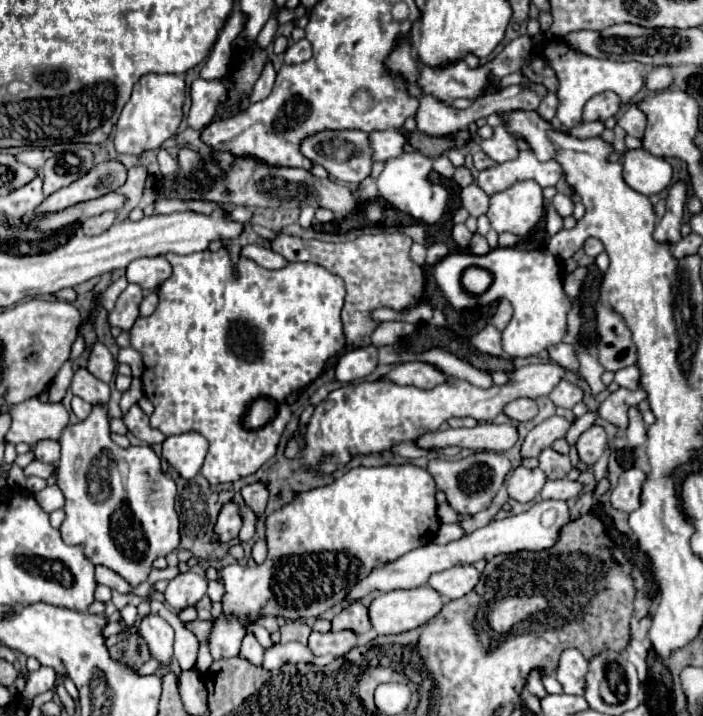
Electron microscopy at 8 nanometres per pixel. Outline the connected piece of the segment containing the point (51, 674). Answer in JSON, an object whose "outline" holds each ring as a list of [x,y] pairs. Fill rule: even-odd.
{"outline":[[[41,666],[37,672],[29,674],[23,696],[25,698],[33,698],[37,694],[43,694],[45,690],[51,690],[55,686],[55,680],[57,680],[57,672],[53,668]]]}

